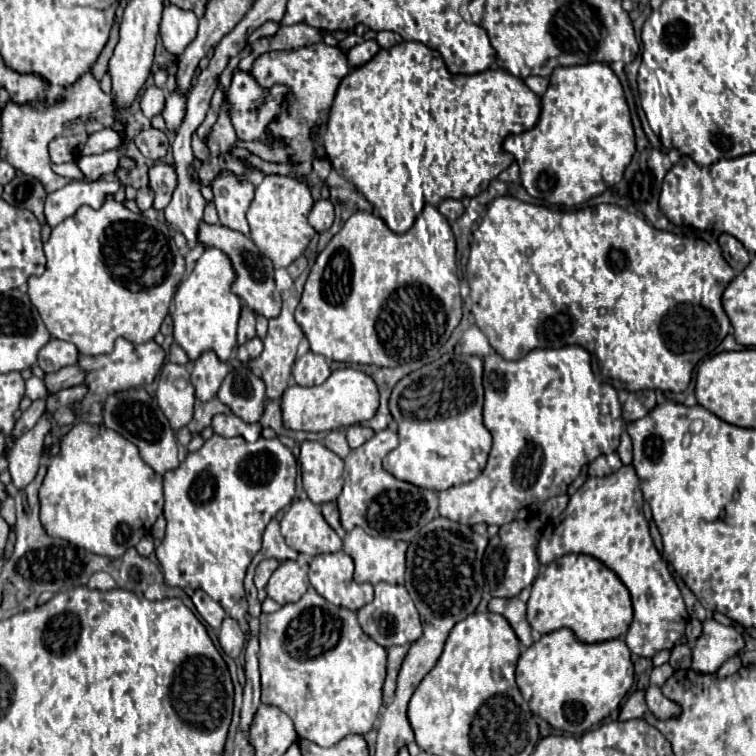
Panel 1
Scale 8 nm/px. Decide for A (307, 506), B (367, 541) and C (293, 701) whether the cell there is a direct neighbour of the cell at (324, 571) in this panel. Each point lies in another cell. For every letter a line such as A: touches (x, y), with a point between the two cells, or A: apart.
A: touches (324, 553)
B: touches (354, 568)
C: touches (331, 602)

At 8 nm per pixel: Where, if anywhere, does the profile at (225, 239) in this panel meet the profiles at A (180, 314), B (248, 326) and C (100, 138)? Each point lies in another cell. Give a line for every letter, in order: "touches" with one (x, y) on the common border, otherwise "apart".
A: touches (233, 272)
B: touches (250, 308)
C: apart

